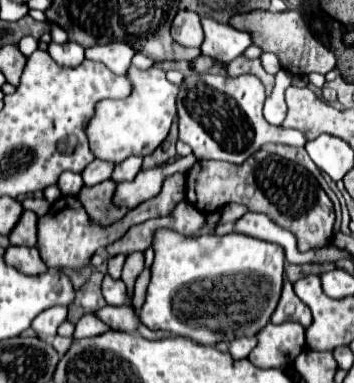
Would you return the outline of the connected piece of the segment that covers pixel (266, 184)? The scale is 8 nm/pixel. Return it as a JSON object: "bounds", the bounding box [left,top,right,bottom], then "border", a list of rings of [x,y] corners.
{"bounds":[189,151,335,251],"border":[[[257,151],[253,157],[249,157],[249,161],[241,165],[227,161],[197,161],[189,175],[189,201],[203,213],[215,213],[229,203],[241,203],[249,211],[267,213],[277,225],[289,229],[297,237],[299,251],[321,249],[333,239],[335,211],[331,199],[321,189],[317,179],[305,167],[293,161],[267,151]]]}

